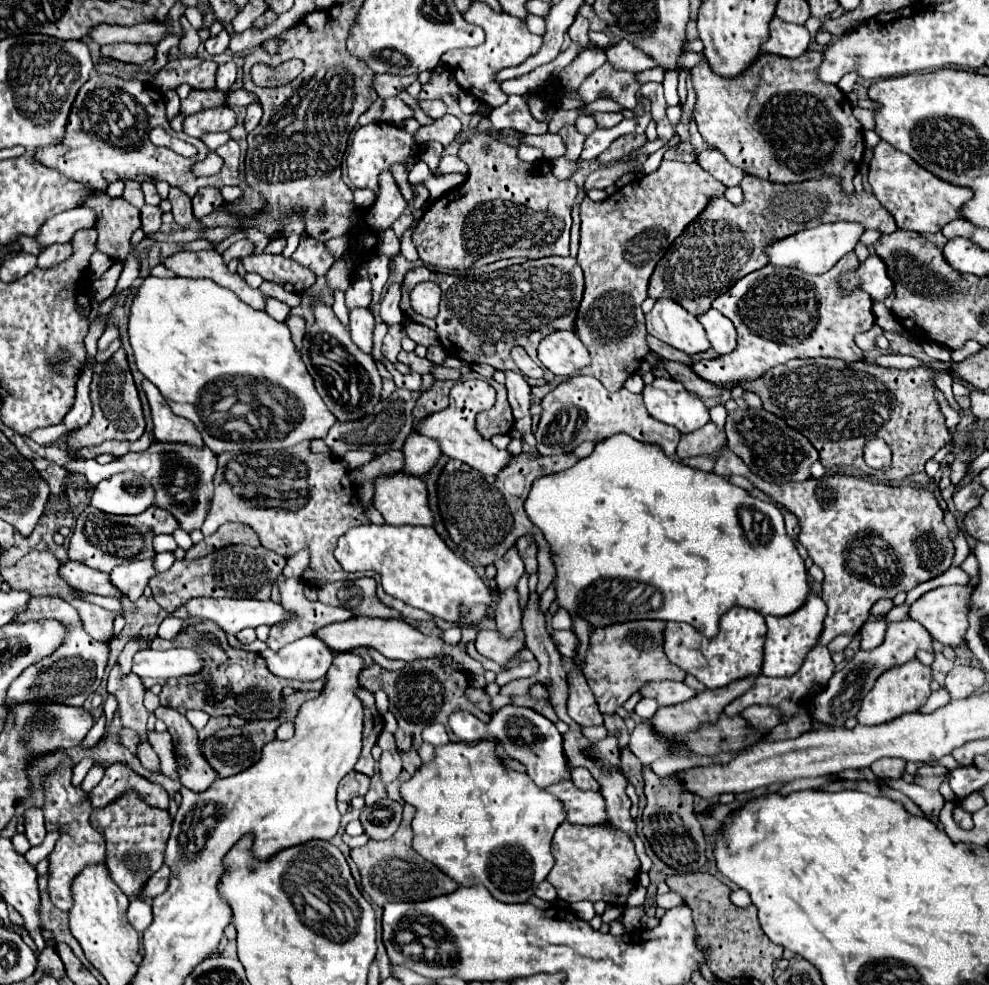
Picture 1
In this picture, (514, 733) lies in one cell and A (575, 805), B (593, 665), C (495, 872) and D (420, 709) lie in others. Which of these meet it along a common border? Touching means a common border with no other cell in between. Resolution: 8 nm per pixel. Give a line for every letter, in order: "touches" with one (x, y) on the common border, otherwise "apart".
A: touches (559, 782)
B: apart
C: touches (479, 741)
D: touches (470, 713)

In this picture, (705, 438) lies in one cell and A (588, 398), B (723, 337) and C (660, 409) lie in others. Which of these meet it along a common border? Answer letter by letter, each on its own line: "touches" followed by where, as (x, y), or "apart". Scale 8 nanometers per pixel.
A: touches (677, 444)
B: apart
C: touches (695, 430)

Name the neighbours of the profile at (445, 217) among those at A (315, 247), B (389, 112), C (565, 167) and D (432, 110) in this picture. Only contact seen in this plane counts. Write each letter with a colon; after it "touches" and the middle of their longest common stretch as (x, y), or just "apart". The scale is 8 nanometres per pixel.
A: apart
B: apart
C: touches (555, 175)
D: apart

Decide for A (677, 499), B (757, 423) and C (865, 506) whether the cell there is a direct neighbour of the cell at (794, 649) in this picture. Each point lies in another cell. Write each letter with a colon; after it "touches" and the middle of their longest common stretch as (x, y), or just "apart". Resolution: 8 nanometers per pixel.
A: touches (791, 611)
B: apart
C: touches (823, 619)

